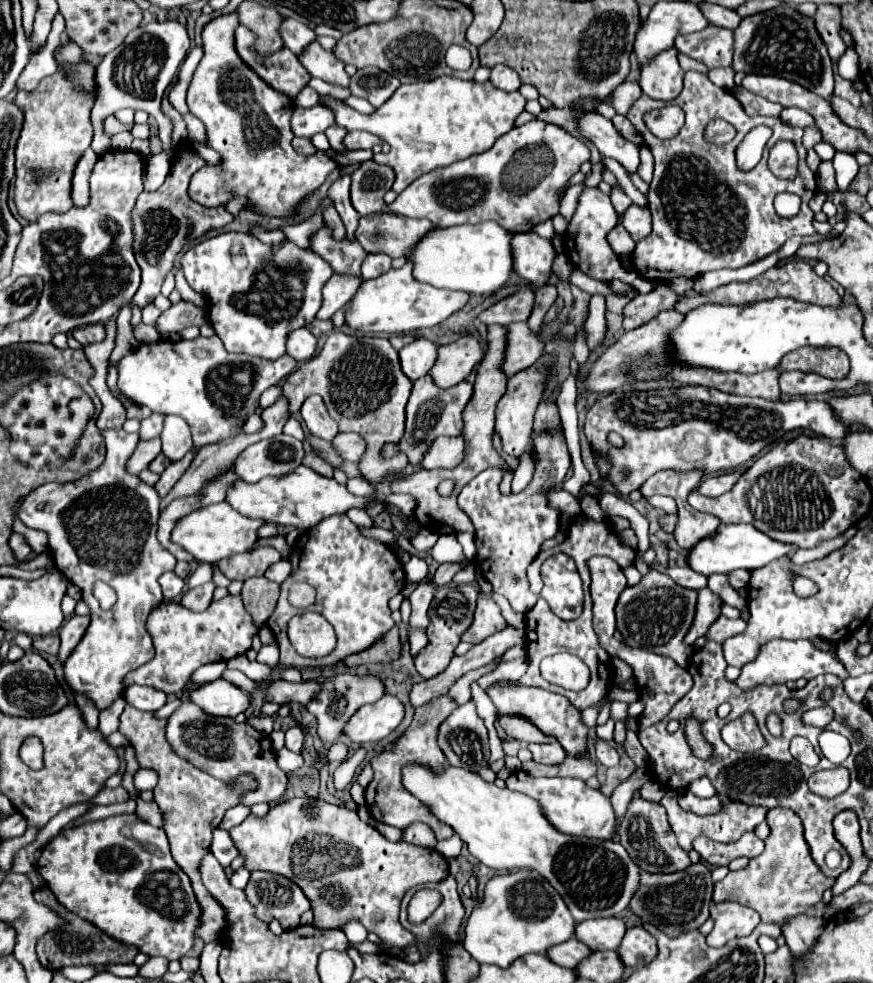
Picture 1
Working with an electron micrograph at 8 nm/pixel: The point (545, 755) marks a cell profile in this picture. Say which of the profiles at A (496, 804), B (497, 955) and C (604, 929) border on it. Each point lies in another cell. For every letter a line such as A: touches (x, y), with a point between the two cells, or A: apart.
A: apart
B: apart
C: apart

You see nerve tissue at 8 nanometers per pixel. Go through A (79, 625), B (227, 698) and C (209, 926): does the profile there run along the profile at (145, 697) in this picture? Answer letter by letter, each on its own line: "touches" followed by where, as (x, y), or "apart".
A: apart
B: apart
C: touches (138, 709)

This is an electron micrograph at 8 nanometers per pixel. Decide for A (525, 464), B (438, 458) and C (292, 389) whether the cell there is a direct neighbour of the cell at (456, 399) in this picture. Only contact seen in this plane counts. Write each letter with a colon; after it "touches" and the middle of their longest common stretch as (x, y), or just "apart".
A: apart
B: touches (432, 443)
C: touches (404, 428)

